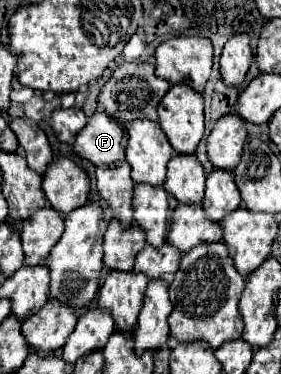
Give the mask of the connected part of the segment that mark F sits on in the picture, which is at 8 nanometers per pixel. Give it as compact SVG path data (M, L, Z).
M97 111L85 129L79 131L73 149L95 167L113 165L125 159L125 131L111 117Z

